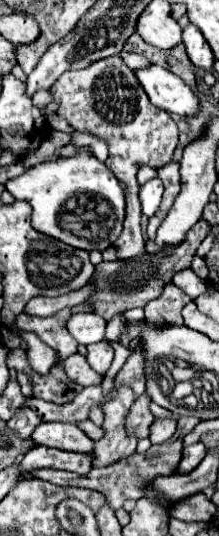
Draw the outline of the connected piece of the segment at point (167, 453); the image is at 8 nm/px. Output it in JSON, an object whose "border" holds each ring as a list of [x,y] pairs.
{"border":[[[181,417],[179,423],[177,423],[177,431],[175,435],[161,443],[161,445],[151,445],[145,453],[135,453],[135,455],[129,455],[121,461],[117,461],[115,465],[107,465],[107,467],[101,467],[101,469],[93,469],[89,475],[77,475],[77,473],[71,473],[71,471],[59,471],[59,469],[35,469],[31,473],[25,473],[23,479],[41,479],[41,481],[47,481],[47,483],[53,483],[53,485],[59,485],[59,487],[91,487],[91,489],[97,489],[101,491],[105,497],[107,497],[107,503],[109,503],[109,509],[117,511],[127,499],[141,499],[145,495],[147,489],[143,489],[143,485],[147,485],[147,481],[153,481],[155,477],[159,475],[171,475],[177,465],[179,465],[179,457],[181,457],[181,449],[183,449],[183,437],[187,433],[193,431],[193,427],[199,423],[197,417]]]}

